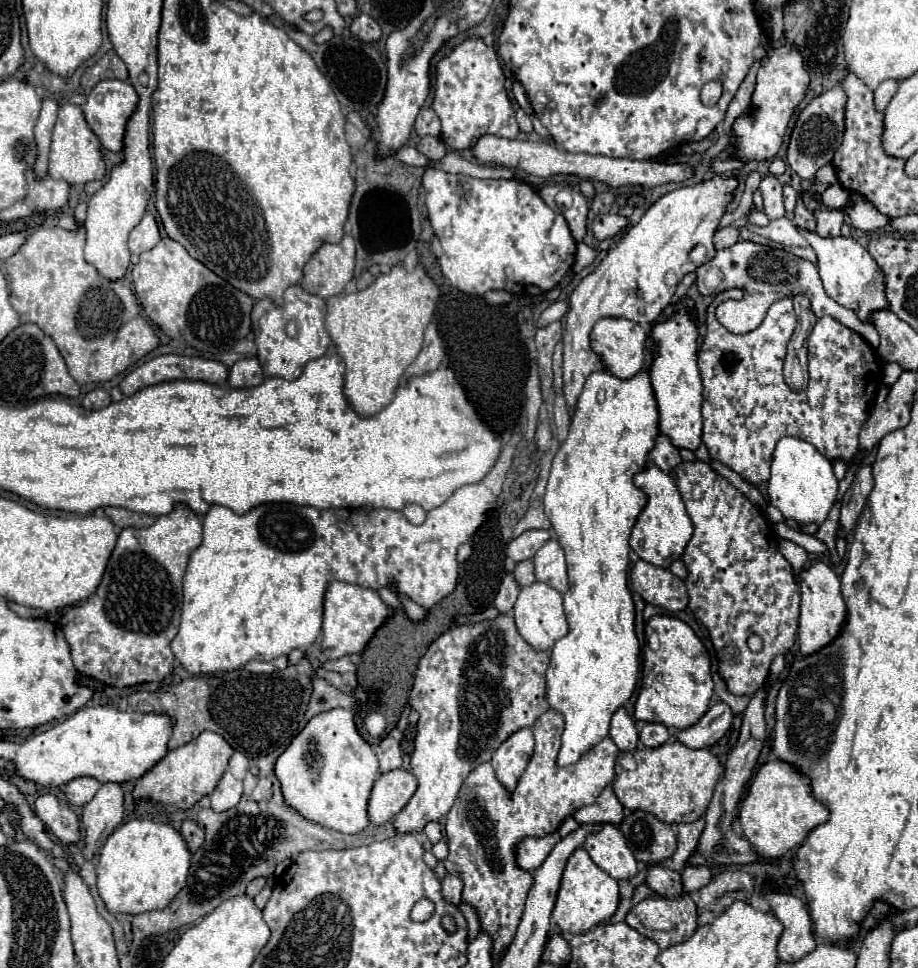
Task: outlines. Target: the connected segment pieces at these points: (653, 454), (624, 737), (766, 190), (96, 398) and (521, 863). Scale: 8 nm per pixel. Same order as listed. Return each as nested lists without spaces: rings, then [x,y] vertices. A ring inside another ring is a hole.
[[[659,436],[655,442],[655,448],[649,452],[649,462],[653,462],[665,474],[671,474],[681,464],[681,456],[679,456],[679,450],[671,446],[667,436]]]
[[[619,708],[613,718],[611,718],[611,730],[609,730],[609,738],[617,744],[617,748],[621,752],[631,752],[637,748],[637,730],[635,730],[635,722],[629,718],[629,714]]]
[[[767,176],[761,180],[761,194],[763,194],[763,206],[765,206],[765,214],[769,216],[769,220],[781,218],[785,216],[785,208],[783,208],[783,192],[781,192],[781,184],[775,176]]]
[[[101,388],[91,390],[91,392],[83,398],[83,408],[87,408],[87,410],[101,410],[101,408],[105,408],[105,406],[109,406],[109,404],[111,404],[111,396],[109,396],[109,392],[105,392],[105,390],[101,390]]]
[[[553,832],[553,834],[547,834],[543,838],[523,838],[517,842],[515,846],[515,860],[517,860],[517,866],[521,870],[537,870],[545,858],[549,856],[549,852],[553,850],[553,846],[561,840],[559,832]]]

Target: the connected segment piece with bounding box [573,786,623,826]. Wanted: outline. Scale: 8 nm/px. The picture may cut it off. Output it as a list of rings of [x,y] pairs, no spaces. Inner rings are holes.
[[[607,786],[593,804],[579,808],[573,814],[573,818],[579,824],[615,824],[615,826],[619,826],[619,822],[623,820],[623,806],[615,798],[613,790]]]

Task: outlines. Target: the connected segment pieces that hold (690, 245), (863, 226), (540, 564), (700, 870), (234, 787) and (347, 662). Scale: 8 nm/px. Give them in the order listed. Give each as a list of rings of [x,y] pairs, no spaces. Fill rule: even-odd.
[[[735,174],[723,178],[723,176],[713,176],[709,180],[703,180],[701,184],[695,186],[681,186],[665,196],[661,196],[645,214],[643,218],[623,236],[623,240],[611,248],[605,256],[605,260],[599,262],[599,266],[595,268],[593,274],[589,274],[587,278],[583,278],[579,282],[579,286],[573,290],[571,298],[569,298],[569,314],[565,316],[565,336],[563,336],[563,394],[567,400],[569,410],[575,410],[577,398],[583,390],[583,382],[587,380],[589,374],[597,372],[603,368],[603,364],[599,362],[597,354],[589,348],[589,334],[595,326],[597,320],[607,318],[607,316],[615,316],[615,318],[627,318],[631,322],[639,322],[643,328],[651,326],[655,322],[655,318],[663,312],[663,308],[669,304],[677,284],[683,280],[685,274],[693,272],[697,268],[697,264],[689,258],[689,252],[697,246],[703,244],[707,248],[707,258],[715,256],[715,248],[713,248],[713,234],[727,210],[727,206],[733,202],[733,194],[735,188],[739,186],[739,178]]]
[[[855,196],[855,206],[849,210],[849,218],[851,224],[861,230],[861,232],[869,232],[869,230],[877,230],[889,224],[889,218],[879,214],[879,210],[875,210],[875,206],[871,206],[871,202],[867,202],[865,198]]]
[[[557,540],[545,542],[543,548],[535,554],[533,564],[535,564],[537,580],[545,582],[551,588],[555,588],[557,592],[561,592],[561,598],[563,598],[563,594],[569,588],[569,582],[565,554],[563,554],[563,548],[559,546],[559,542]]]
[[[685,866],[681,872],[683,892],[693,892],[703,888],[711,880],[711,870],[707,866]]]
[[[229,770],[223,774],[219,780],[215,792],[209,796],[211,798],[211,808],[215,812],[225,812],[229,808],[235,808],[243,796],[243,782],[237,780]]]
[[[351,656],[339,658],[339,660],[329,660],[329,662],[325,662],[321,668],[323,668],[323,670],[335,670],[335,672],[339,672],[339,674],[355,672],[355,670],[357,670],[357,668],[351,664]]]

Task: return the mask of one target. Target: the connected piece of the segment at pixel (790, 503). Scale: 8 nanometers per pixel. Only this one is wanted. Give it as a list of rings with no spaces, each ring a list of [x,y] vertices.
[[[781,438],[775,446],[771,460],[771,478],[769,478],[769,504],[775,506],[785,518],[791,518],[799,524],[815,522],[823,524],[837,496],[837,478],[831,470],[831,462],[817,452],[805,440],[799,438]]]

